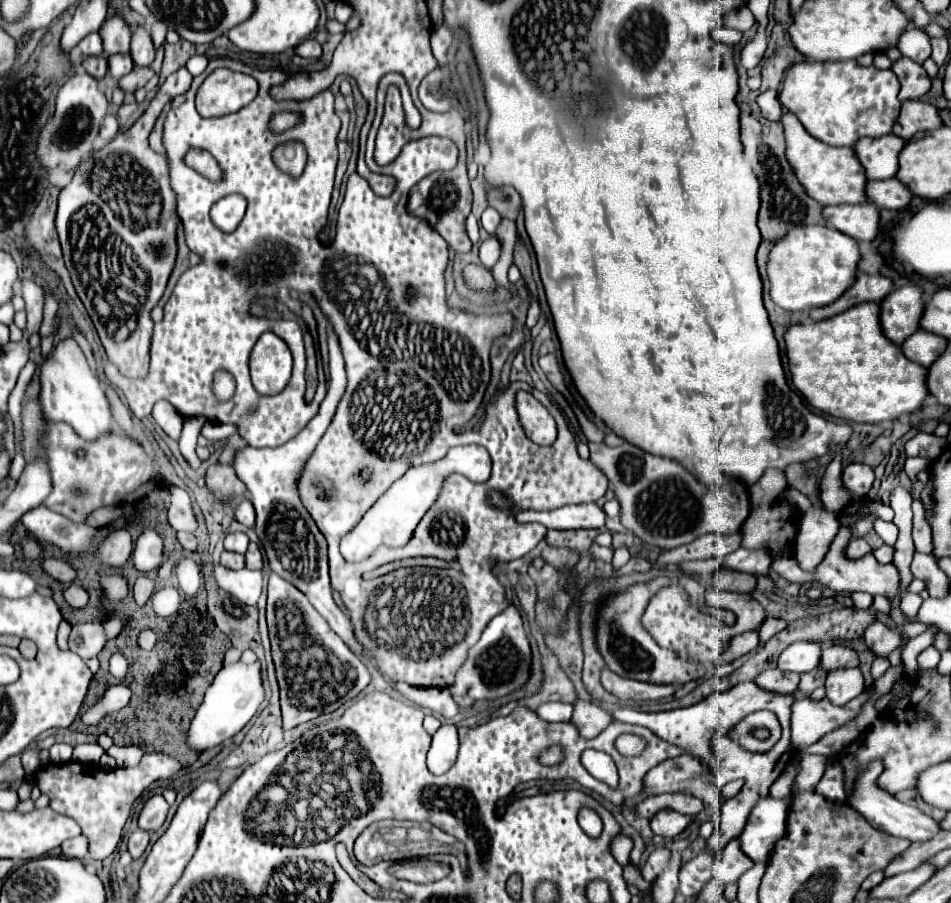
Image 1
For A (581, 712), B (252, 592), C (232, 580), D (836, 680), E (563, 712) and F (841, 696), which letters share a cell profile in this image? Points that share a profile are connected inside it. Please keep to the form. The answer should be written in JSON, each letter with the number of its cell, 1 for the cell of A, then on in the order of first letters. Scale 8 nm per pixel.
{"A":1,"B":2,"C":2,"D":3,"E":4,"F":3}

